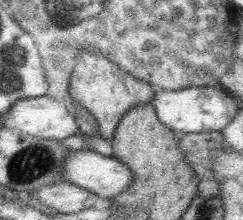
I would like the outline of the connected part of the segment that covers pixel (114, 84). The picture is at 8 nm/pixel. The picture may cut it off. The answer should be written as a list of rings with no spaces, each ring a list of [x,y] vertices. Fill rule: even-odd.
[[[90,50],[78,51],[76,65],[72,68],[69,79],[69,94],[73,101],[88,111],[96,120],[99,137],[110,142],[122,116],[135,106],[146,106],[152,102],[155,88],[122,71],[115,63],[102,54]]]

